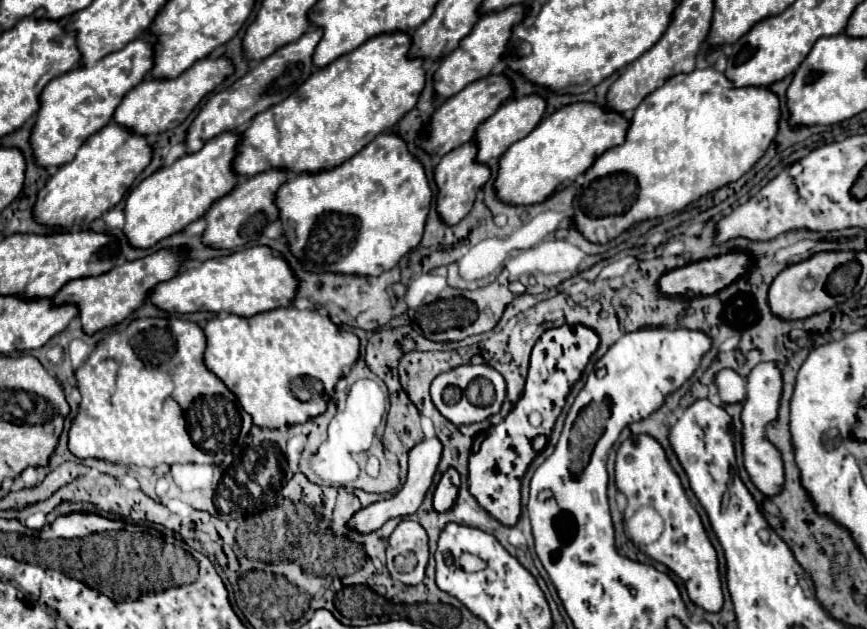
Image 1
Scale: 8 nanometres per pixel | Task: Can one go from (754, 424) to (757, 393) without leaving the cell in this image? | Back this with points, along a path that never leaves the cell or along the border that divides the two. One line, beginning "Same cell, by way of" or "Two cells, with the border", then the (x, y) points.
Same cell, by way of (762, 409)

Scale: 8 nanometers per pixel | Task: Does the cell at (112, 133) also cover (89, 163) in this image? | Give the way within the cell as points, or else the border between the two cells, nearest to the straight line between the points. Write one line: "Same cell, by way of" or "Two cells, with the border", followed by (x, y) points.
Same cell, by way of (100, 155)

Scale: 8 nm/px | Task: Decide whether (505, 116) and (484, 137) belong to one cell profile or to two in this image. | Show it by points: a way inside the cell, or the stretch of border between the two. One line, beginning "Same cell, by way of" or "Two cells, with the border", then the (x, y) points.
Same cell, by way of (494, 121)

